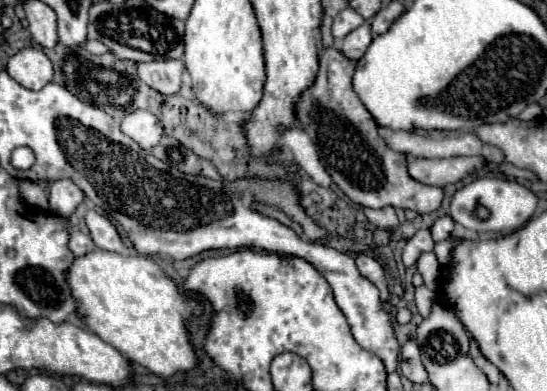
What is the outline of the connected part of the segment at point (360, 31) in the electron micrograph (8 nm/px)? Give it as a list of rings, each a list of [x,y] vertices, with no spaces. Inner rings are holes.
[[[364,21],[362,27],[354,29],[350,35],[344,37],[344,41],[340,43],[340,49],[348,59],[360,59],[366,53],[372,39],[374,37],[372,37],[372,29],[370,29],[370,21]]]

